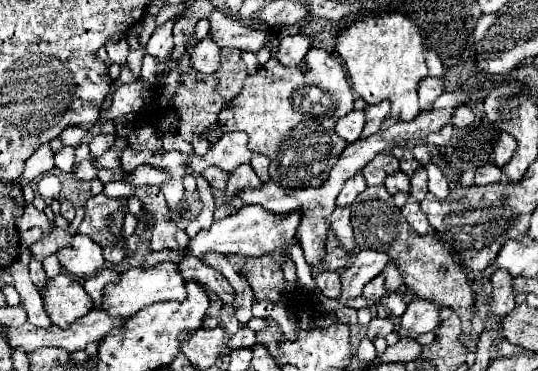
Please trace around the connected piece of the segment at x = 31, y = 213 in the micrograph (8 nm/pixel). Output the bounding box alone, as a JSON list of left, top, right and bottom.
[17,205,51,235]

